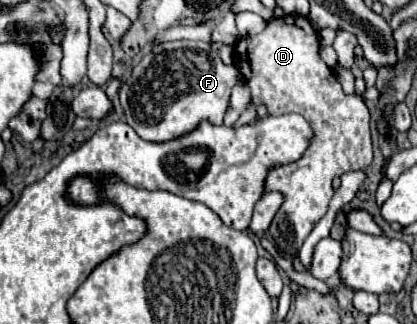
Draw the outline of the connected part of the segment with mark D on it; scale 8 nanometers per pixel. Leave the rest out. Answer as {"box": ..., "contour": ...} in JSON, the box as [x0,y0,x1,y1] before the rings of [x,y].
{"box":[235,16,373,256],"contour":[[[285,16],[285,18],[271,18],[269,24],[261,34],[255,34],[251,38],[241,38],[235,44],[235,64],[243,74],[243,80],[251,88],[251,104],[255,106],[265,106],[269,116],[279,116],[279,114],[289,114],[297,112],[301,114],[313,128],[313,138],[309,142],[307,152],[289,164],[275,166],[269,170],[265,178],[265,190],[277,190],[283,194],[283,204],[277,210],[269,232],[277,244],[279,250],[287,252],[293,256],[303,240],[309,236],[313,226],[325,216],[327,206],[333,196],[331,180],[335,176],[341,176],[351,170],[365,170],[373,162],[373,152],[371,152],[371,130],[369,130],[369,110],[363,102],[361,96],[347,96],[341,90],[341,84],[337,82],[333,70],[321,60],[319,56],[319,38],[313,26],[309,24],[307,18],[303,16]]]}

